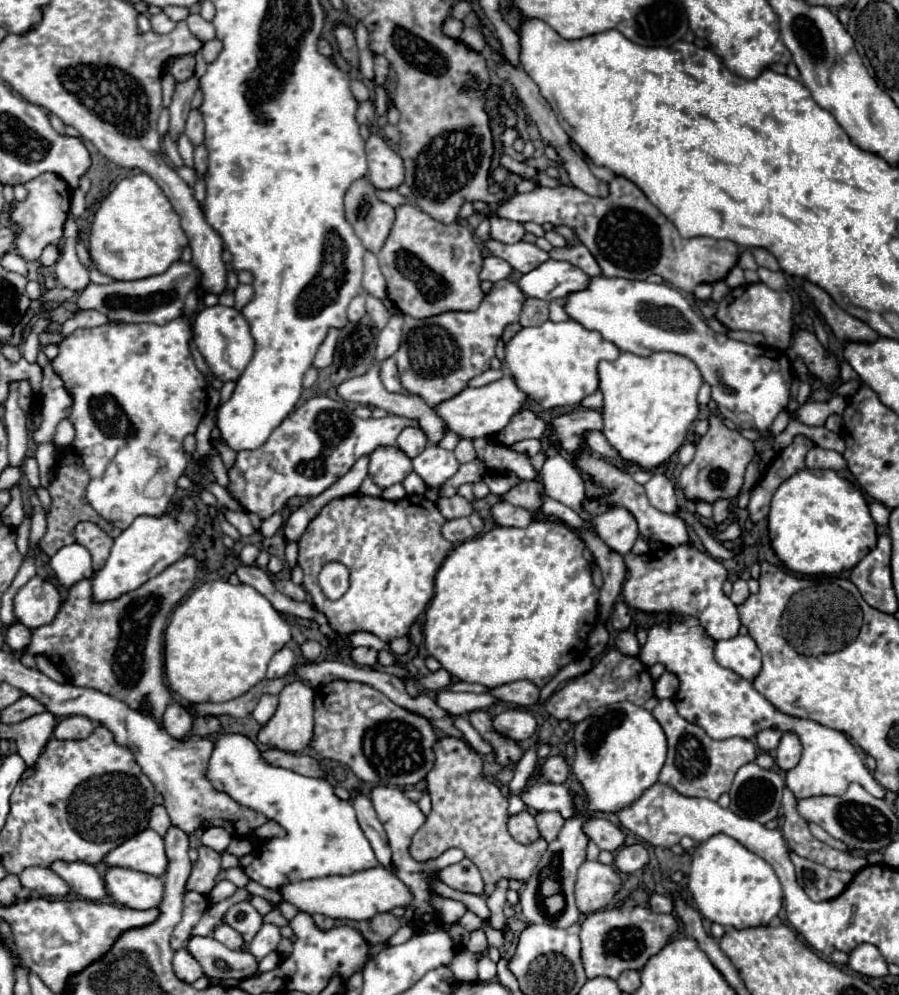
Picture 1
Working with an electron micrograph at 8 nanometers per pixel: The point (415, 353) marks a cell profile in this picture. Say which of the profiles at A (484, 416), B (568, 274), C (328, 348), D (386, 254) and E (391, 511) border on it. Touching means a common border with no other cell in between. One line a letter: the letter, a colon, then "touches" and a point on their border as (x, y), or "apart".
A: touches (451, 396)
B: touches (520, 289)
C: apart
D: touches (446, 311)
E: apart

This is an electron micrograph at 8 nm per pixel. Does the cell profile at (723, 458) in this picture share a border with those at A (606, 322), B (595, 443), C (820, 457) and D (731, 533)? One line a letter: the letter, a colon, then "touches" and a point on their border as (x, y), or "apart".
A: touches (720, 416)
B: apart
C: apart
D: apart

